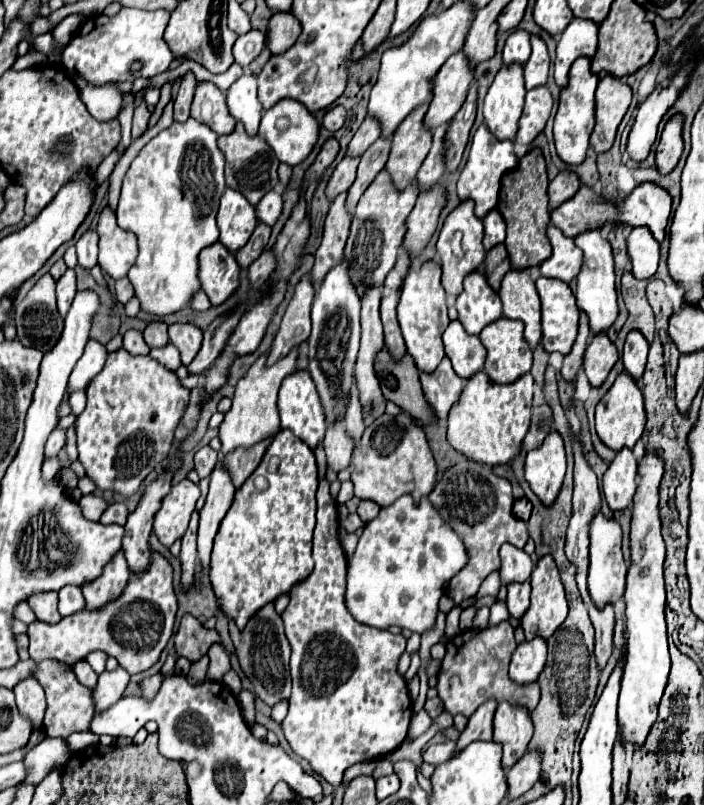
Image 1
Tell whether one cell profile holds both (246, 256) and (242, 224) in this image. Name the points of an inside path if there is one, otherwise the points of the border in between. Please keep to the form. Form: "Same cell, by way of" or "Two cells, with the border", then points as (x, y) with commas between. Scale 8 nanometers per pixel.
Two cells, with the border (234, 253), (246, 245), (252, 232), (254, 232), (254, 228), (259, 223)

